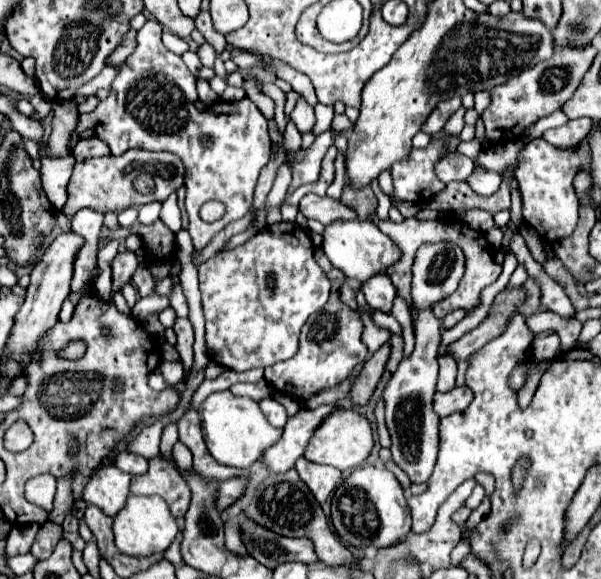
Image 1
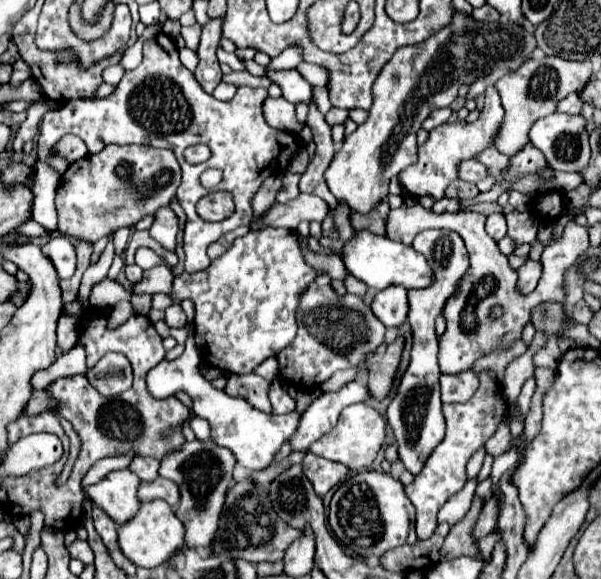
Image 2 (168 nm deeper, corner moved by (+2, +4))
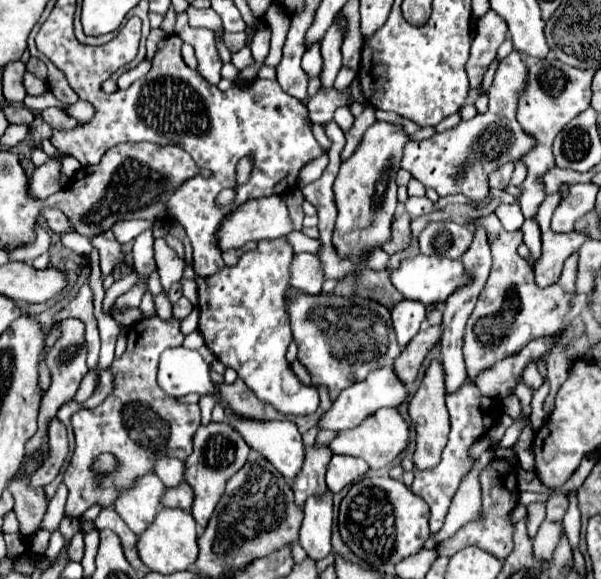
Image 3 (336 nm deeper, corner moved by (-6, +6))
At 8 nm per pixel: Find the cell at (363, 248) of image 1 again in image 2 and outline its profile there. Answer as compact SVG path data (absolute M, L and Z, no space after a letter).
M354 231L346 247L342 247L342 261L350 275L364 281L370 289L384 289L388 285L402 285L406 289L428 287L432 283L432 269L426 267L426 259L408 245L392 241L386 235L374 235L372 231Z

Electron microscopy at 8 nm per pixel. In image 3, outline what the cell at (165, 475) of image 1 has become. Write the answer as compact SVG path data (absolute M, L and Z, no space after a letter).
M188 483L166 489L166 493L162 497L164 507L174 507L174 509L182 509L182 511L190 511L192 503L194 503L194 491Z

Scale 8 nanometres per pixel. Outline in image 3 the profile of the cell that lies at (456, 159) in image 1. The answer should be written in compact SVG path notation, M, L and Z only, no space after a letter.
M506 163L504 167L496 169L496 171L490 175L490 187L492 187L492 189L506 189L508 183L510 183L512 171L514 171L514 163Z

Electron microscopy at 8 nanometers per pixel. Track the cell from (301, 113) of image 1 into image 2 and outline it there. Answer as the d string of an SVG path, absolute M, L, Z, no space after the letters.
M288 69L288 71L266 71L266 75L276 85L282 87L282 97L286 97L292 105L298 105L298 103L310 105L312 87L310 87L310 83L296 69Z

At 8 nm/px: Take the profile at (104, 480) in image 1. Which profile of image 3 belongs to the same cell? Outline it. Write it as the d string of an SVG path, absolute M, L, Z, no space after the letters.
M146 475L130 491L124 491L118 499L114 509L124 519L124 523L140 535L146 531L146 527L154 521L156 513L160 511L162 493L166 491L166 485L160 481L158 475Z

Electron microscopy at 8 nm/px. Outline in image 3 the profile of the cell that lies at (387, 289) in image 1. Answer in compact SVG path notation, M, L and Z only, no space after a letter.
M400 301L398 305L392 307L392 321L394 321L394 331L398 337L400 347L404 349L412 337L418 333L422 321L426 317L426 307L418 301Z

